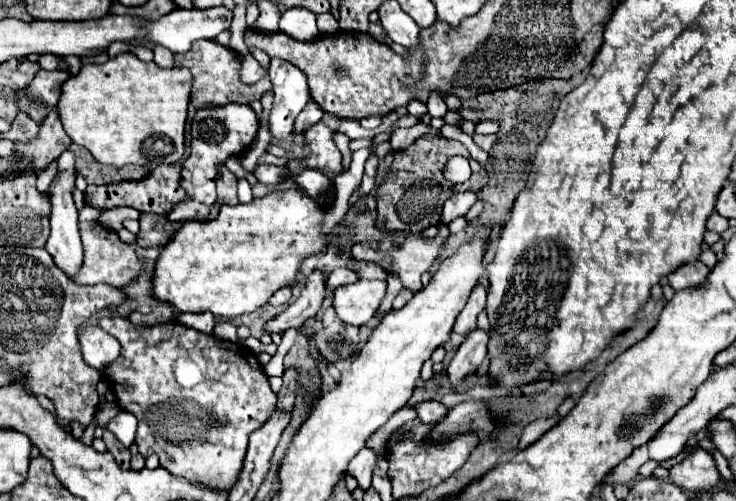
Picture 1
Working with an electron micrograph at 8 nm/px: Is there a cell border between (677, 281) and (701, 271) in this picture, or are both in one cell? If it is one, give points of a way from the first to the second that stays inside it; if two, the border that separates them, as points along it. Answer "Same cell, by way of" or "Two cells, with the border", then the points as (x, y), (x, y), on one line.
Same cell, by way of (691, 281)

